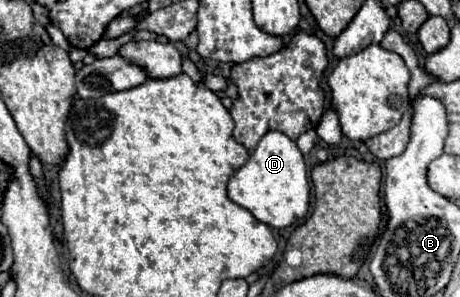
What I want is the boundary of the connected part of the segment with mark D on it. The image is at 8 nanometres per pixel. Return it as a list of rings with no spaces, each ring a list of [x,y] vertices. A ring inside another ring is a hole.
[[[267,131],[257,143],[249,161],[231,177],[227,191],[231,201],[251,211],[255,219],[267,223],[269,227],[283,229],[305,217],[309,211],[311,191],[307,181],[307,167],[297,143],[281,131]]]

